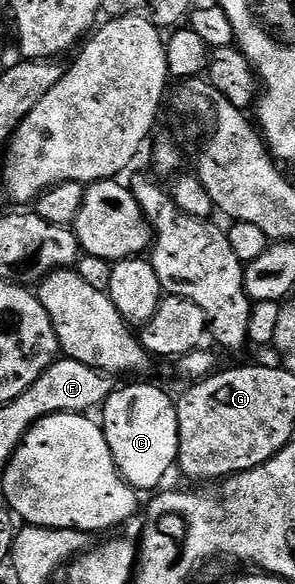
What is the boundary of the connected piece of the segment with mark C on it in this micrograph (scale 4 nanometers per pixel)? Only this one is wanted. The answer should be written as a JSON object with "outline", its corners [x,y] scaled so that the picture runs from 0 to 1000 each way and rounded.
{"outline":[[[431,659],[363,678],[346,707],[349,743],[403,812],[461,841],[536,839],[607,786],[607,733],[586,680],[525,659]]]}

